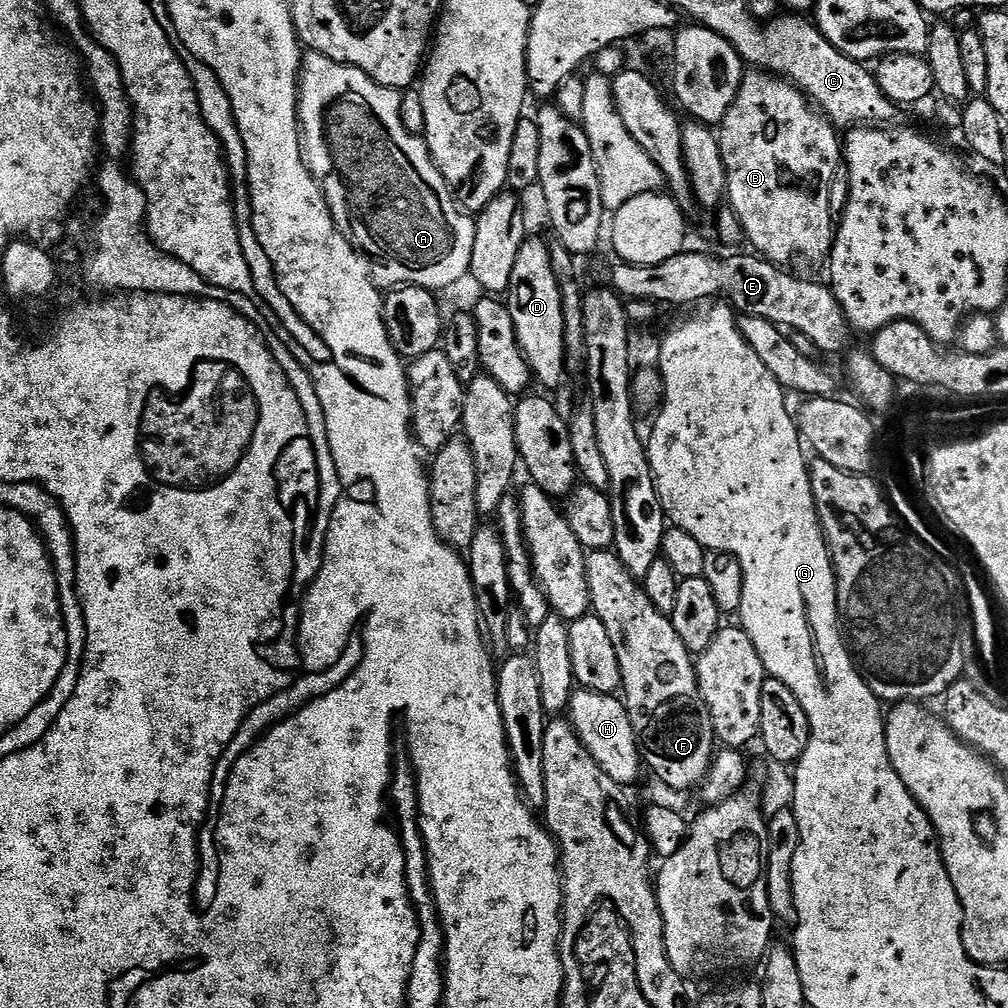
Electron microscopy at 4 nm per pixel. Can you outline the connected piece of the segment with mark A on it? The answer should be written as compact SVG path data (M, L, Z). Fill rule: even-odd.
M309 51L303 57L300 70L300 131L304 159L308 169L312 171L312 177L320 183L320 189L324 192L334 222L340 227L341 232L351 237L355 247L371 261L372 275L377 285L392 284L388 286L448 290L451 289L452 284L458 281L458 278L462 278L472 271L476 221L465 209L460 207L453 189L449 188L446 178L440 173L440 168L432 161L432 152L428 148L428 141L424 139L423 135L408 132L406 126L402 126L401 99L401 93L397 89L376 84L361 68L351 68L348 64L334 62L329 56L324 56L320 52Z

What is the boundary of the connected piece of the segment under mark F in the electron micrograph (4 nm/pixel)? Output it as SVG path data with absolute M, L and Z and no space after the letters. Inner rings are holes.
M589 551L587 557L588 575L592 585L591 611L603 614L609 621L616 620L615 627L622 641L622 696L627 703L632 724L636 727L645 765L666 787L673 788L676 792L684 792L695 784L696 787L703 785L712 769L712 761L718 751L718 741L710 710L700 693L693 653L688 651L682 638L678 638L678 630L674 630L671 615L659 612L644 592L643 583L632 576L630 570L626 570L615 551Z

